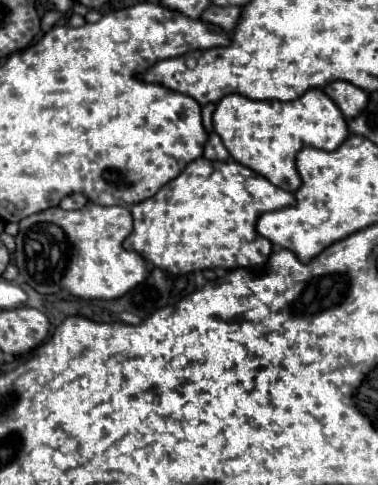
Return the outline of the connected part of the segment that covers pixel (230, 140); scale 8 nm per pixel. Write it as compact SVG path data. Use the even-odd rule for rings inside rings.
M310 89L294 101L252 101L242 95L226 95L212 115L214 131L230 151L236 163L250 167L270 179L276 187L296 193L302 185L296 169L296 153L302 147L336 151L350 135L346 119L338 105L322 91Z

